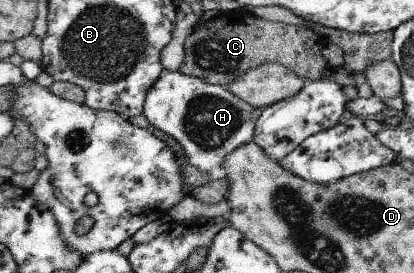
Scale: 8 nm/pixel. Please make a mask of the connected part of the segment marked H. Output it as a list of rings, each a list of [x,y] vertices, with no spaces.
[[[163,71],[145,95],[142,114],[149,125],[175,140],[183,150],[187,164],[201,173],[219,174],[225,157],[253,140],[260,111],[253,110],[220,86],[204,83],[178,71]]]

